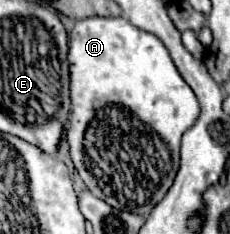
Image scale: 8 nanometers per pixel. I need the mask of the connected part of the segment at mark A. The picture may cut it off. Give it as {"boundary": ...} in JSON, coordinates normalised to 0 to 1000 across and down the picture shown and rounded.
{"boundary":[[[370,77],[300,145],[300,410],[309,487],[283,530],[300,667],[370,795],[500,897],[648,923],[709,855],[778,726],[778,615],[804,556],[865,504],[865,436],[813,350],[770,316],[709,179],[561,103],[543,77]]]}

